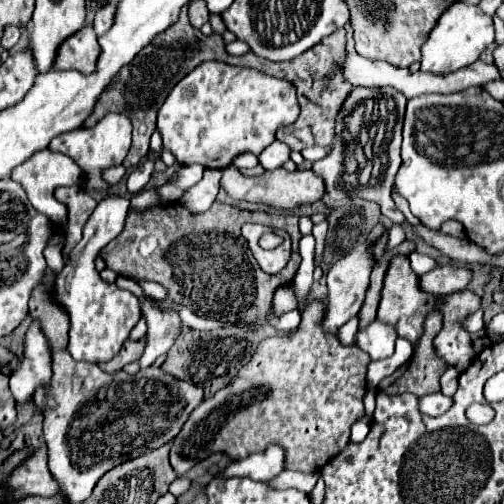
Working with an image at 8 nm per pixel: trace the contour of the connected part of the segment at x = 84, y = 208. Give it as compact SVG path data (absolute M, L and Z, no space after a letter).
M79 185L73 187L59 187L55 191L55 199L65 203L69 207L69 223L65 231L65 245L63 245L63 255L69 255L71 249L79 243L81 231L85 221L91 217L93 209L97 207L95 199L87 195Z

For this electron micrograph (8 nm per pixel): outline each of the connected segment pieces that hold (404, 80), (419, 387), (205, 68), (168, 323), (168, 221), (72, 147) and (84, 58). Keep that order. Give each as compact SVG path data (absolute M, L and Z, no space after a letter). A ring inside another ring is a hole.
M347 53L347 59L343 63L343 73L345 73L345 79L351 81L355 87L393 87L393 89L401 91L407 99L421 97L427 93L457 93L457 91L463 91L467 87L473 87L473 85L479 87L487 81L499 79L497 67L487 65L483 61L475 61L475 63L461 67L459 71L453 71L447 75L435 75L435 73L423 73L423 71L411 73L407 67L395 67L391 63L385 63L385 61L371 61L371 59L361 57L359 53Z
M431 313L425 321L425 333L415 347L413 357L399 367L391 377L379 383L379 389L385 393L415 393L417 397L425 397L429 393L439 391L439 375L447 371L443 359L439 359L433 337L441 331L441 313Z
M207 61L197 69L193 69L187 77L183 77L173 87L163 107L159 109L157 129L163 135L163 147L175 155L177 163L181 165L199 163L209 169L225 169L241 153L259 155L263 147L269 147L275 141L277 129L295 123L295 119L299 117L299 111L301 107L297 101L297 89L291 81L271 77L257 69L231 67L229 63Z
M147 295L141 301L141 311L143 311L143 317L145 317L147 327L149 327L147 337L145 337L147 345L145 345L145 351L139 359L139 365L145 369L157 357L165 355L173 347L175 339L179 337L179 333L183 329L183 323L181 323L177 313L173 313L169 309L161 309L157 305L157 301L147 297Z
M217 201L207 213L193 215L181 203L171 203L153 207L145 213L129 211L125 229L101 249L101 257L117 275L161 283L173 303L191 309L199 317L229 323L239 321L239 325L255 327L271 313L275 291L293 281L301 263L299 239L299 215L251 213ZM247 221L285 229L289 233L293 241L293 259L279 275L253 271L247 257L247 243L241 239L241 225Z
M109 113L105 115L103 121L99 121L95 127L91 129L79 129L79 131L71 131L71 133L61 134L51 141L49 149L69 155L85 173L85 183L83 187L87 191L109 191L109 183L103 179L103 171L113 167L113 165L121 165L123 157L127 157L127 151L131 149L131 121L127 119L127 115L119 115L119 113Z
M83 27L59 45L59 55L55 55L55 69L77 69L81 73L91 73L99 55L97 35L93 27Z

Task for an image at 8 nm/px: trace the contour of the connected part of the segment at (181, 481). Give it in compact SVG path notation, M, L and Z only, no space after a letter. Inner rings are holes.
M177 477L177 479L169 485L169 493L173 493L175 497L179 497L179 495L183 495L183 493L189 489L189 485L191 485L191 481L189 481L187 477Z

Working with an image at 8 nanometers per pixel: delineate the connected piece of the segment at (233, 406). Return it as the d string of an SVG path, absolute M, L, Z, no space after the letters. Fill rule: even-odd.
M313 299L301 313L303 321L295 333L263 339L249 363L239 369L237 377L211 399L205 399L189 415L189 421L183 425L171 447L171 465L177 475L185 475L197 461L215 451L223 451L233 459L243 459L251 453L263 451L269 443L279 443L285 447L289 469L315 473L335 455L339 455L343 447L347 447L351 425L365 415L365 373L371 359L365 351L359 351L359 347L343 347L335 335L323 335L323 327L319 327L319 323L323 323L323 307L327 307L325 301Z

